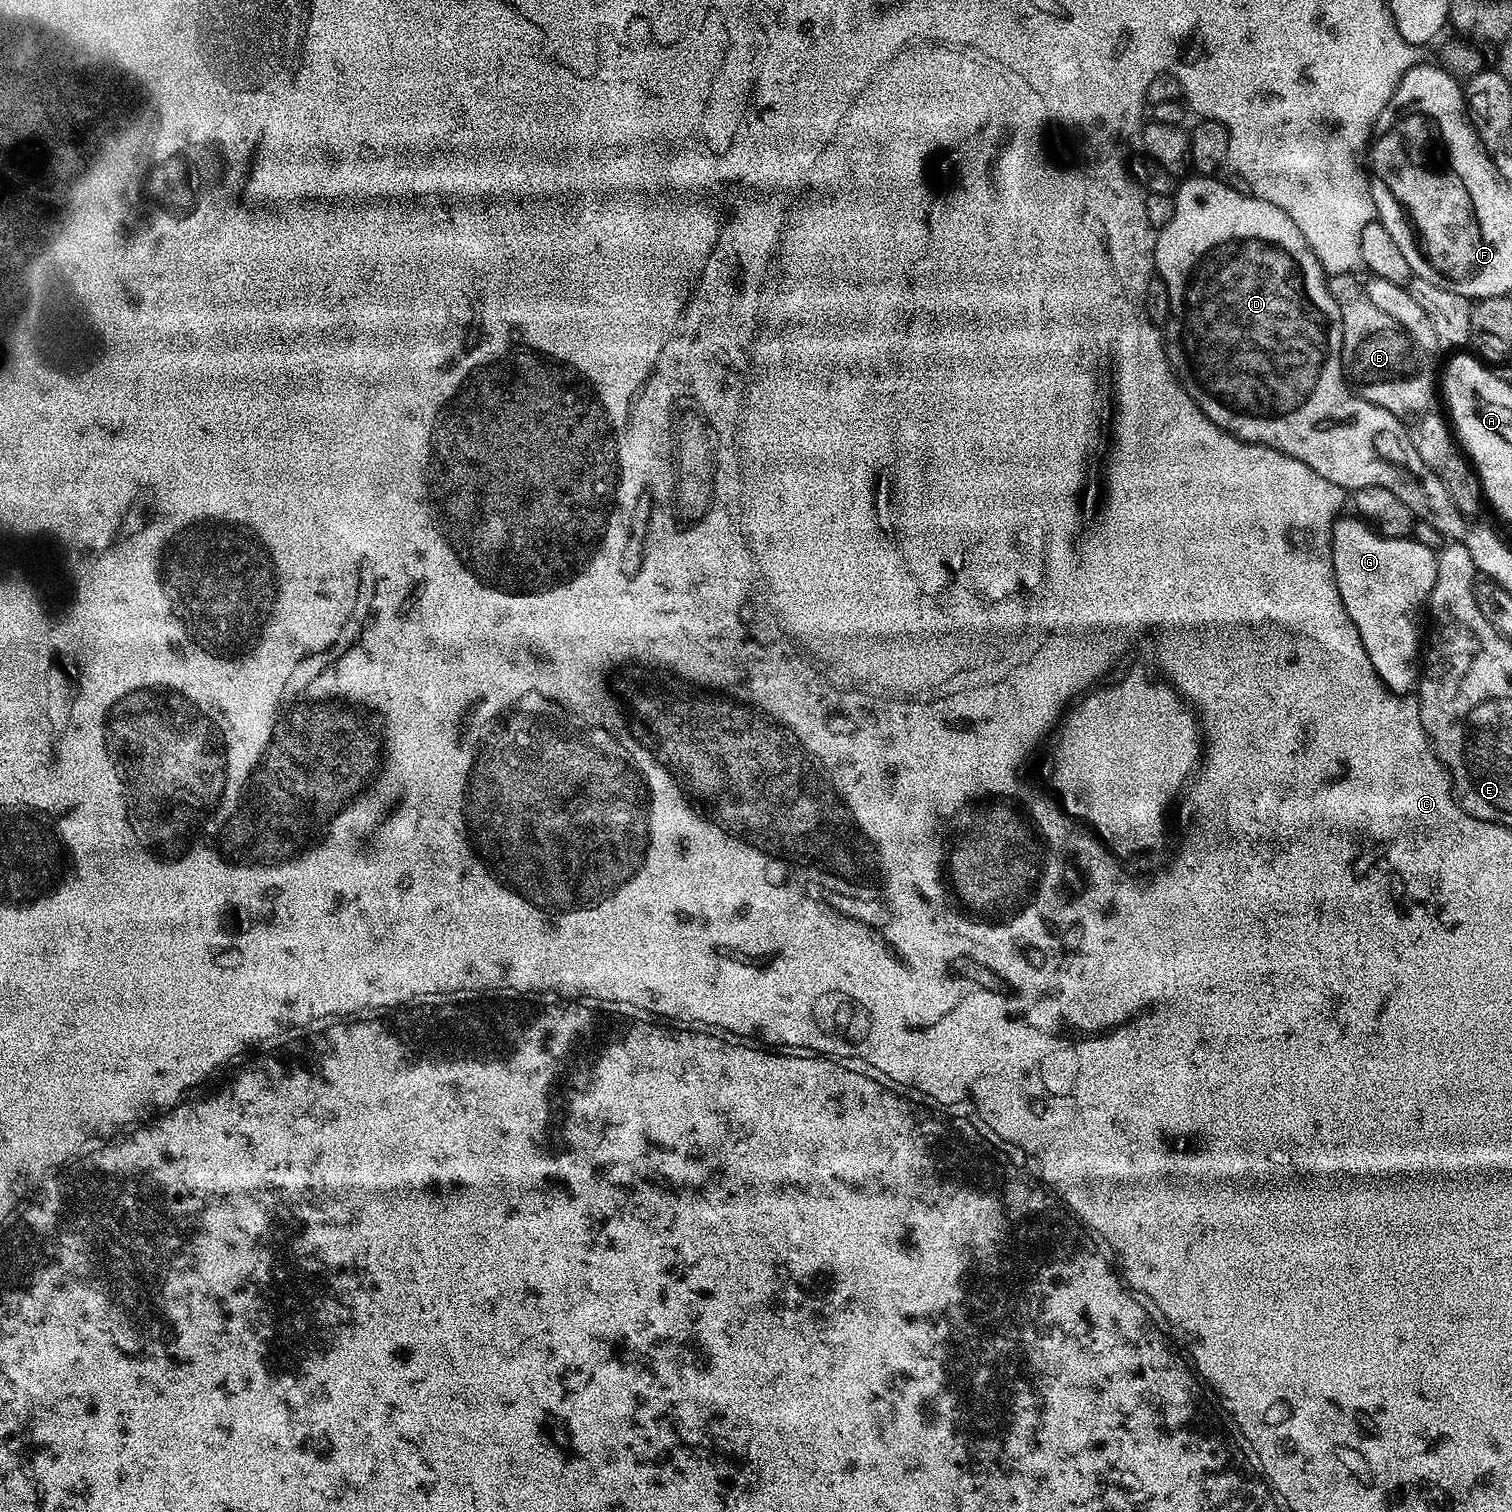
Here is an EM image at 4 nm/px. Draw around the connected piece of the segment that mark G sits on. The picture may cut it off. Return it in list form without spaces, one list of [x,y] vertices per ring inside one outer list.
[[[1337,519],[1332,526],[1332,565],[1334,578],[1338,582],[1338,594],[1342,594],[1342,606],[1346,606],[1346,614],[1350,614],[1350,622],[1354,622],[1358,638],[1362,638],[1362,646],[1366,646],[1366,654],[1370,654],[1370,662],[1380,681],[1394,694],[1409,695],[1418,684],[1418,661],[1422,656],[1420,611],[1425,611],[1436,581],[1437,553],[1414,538],[1395,540],[1381,536],[1363,519],[1344,519]]]

